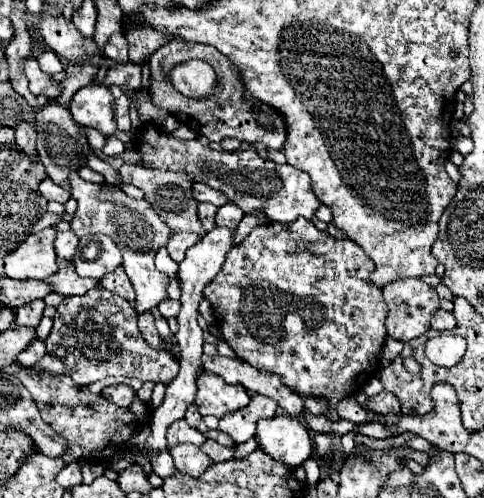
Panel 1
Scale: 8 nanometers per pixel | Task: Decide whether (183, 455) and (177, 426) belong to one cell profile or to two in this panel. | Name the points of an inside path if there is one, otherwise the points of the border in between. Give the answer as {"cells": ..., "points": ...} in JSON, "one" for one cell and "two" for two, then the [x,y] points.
{"cells":"two","points":[[166,448],[172,448],[176,447],[176,445],[185,444],[195,445],[196,447],[202,448]]}

